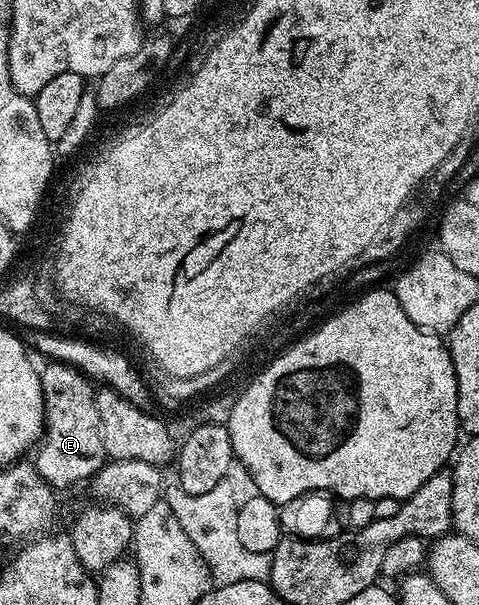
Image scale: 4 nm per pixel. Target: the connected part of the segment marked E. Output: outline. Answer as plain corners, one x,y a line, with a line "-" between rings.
54,360
47,365
50,366
42,365
39,370
46,407
43,437
35,450
37,472
54,488
73,486
76,482
88,483
107,461
97,390
76,367

